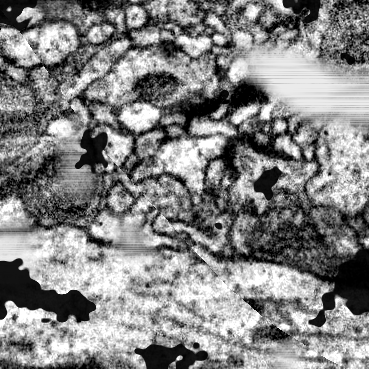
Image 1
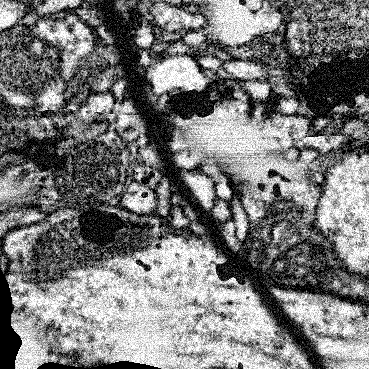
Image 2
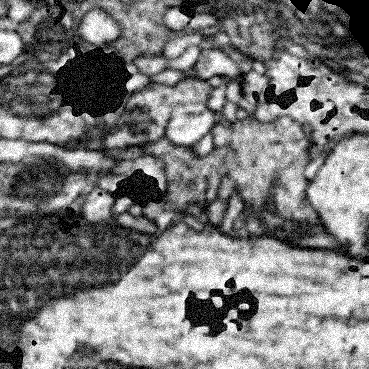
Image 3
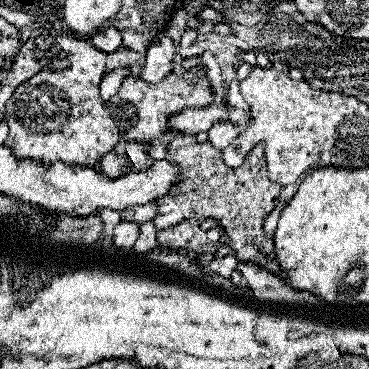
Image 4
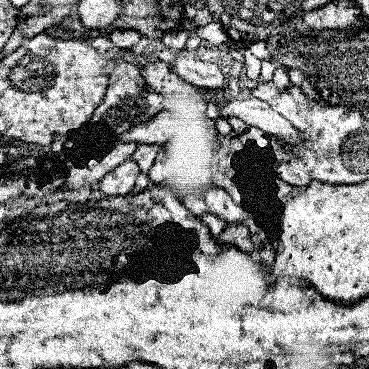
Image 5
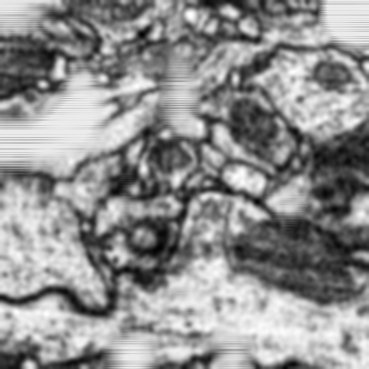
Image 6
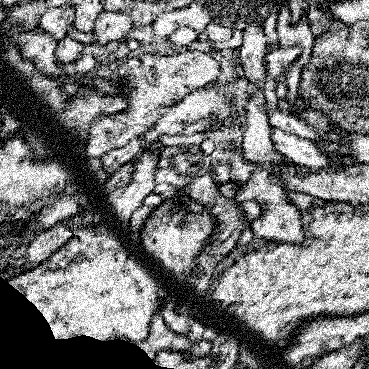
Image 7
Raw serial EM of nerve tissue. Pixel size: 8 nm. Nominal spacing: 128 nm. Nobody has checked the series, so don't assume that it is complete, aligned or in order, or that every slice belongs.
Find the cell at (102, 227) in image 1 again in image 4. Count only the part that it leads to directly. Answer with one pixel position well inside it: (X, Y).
(125, 236)

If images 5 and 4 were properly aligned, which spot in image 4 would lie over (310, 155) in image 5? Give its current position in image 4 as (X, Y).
(304, 146)

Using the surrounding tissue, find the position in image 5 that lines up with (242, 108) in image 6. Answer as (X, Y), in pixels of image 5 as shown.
(126, 106)

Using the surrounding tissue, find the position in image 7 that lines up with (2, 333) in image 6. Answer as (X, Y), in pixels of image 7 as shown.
(354, 339)

